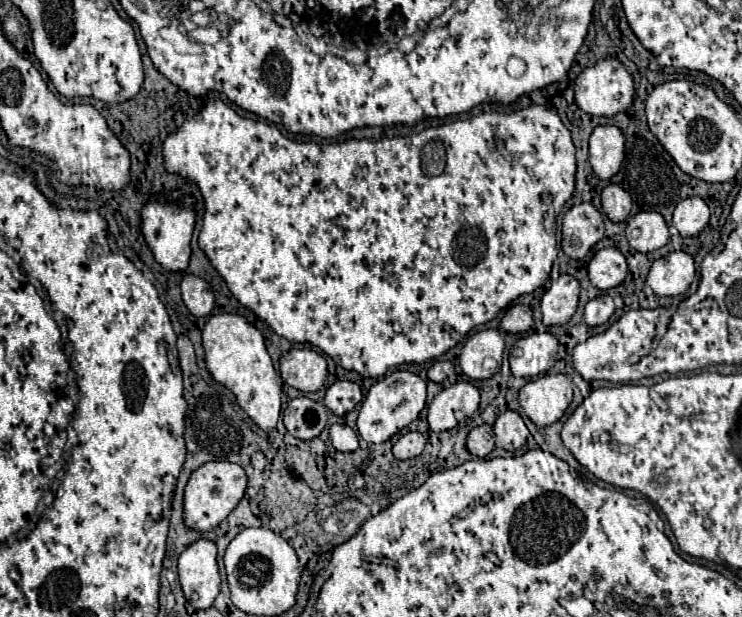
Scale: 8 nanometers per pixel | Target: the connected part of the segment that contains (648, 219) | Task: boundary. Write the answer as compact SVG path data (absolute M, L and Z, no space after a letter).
M641 211L627 221L627 241L639 253L655 251L669 241L669 229L663 215L655 211Z

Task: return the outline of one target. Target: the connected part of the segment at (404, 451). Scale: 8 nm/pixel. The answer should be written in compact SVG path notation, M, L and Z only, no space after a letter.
M409 431L395 441L393 455L397 459L413 459L423 453L423 447L425 447L425 437L419 431Z

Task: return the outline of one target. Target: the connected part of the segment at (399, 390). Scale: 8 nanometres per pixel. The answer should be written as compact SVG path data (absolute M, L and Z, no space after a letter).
M393 371L391 375L383 377L369 389L357 417L357 431L367 443L383 443L397 435L399 431L403 431L411 421L415 421L423 407L425 407L425 381L409 371Z

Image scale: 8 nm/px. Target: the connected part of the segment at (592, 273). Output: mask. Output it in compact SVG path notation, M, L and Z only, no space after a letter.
M603 247L595 251L589 261L589 279L599 289L611 289L623 283L627 275L627 263L619 249Z

